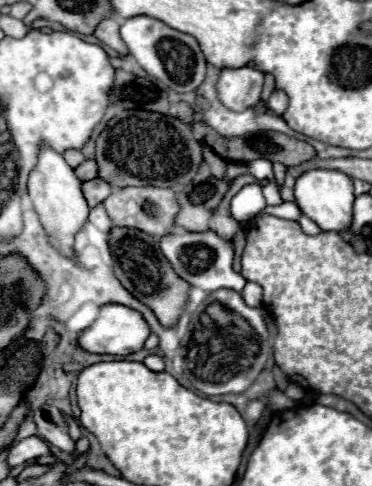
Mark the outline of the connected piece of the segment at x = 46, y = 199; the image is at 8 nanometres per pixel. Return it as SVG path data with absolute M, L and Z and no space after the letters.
M40 146L38 164L32 168L28 176L28 194L32 198L34 210L38 212L50 242L66 256L72 254L74 234L84 226L88 218L88 204L80 190L80 180L74 176L74 170L66 164L62 154L56 154L50 146Z

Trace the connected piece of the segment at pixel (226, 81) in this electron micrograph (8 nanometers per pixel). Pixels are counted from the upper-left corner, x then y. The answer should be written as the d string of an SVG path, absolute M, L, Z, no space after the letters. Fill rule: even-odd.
M248 66L236 70L222 68L218 80L218 96L226 108L236 112L254 108L260 102L262 88L264 88L264 74L260 70Z

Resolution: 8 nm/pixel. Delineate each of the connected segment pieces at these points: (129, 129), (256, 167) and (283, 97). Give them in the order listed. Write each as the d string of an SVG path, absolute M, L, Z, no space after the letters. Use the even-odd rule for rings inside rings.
M126 110L114 116L96 138L98 178L110 186L172 186L176 176L194 176L202 162L192 128L178 118L148 110Z
M258 158L254 162L248 164L250 166L250 174L256 176L258 180L274 180L274 174L272 174L272 164L264 158Z
M274 88L272 96L268 100L268 108L282 116L282 112L286 110L286 106L288 106L288 94L284 94L284 90L280 90L280 88Z

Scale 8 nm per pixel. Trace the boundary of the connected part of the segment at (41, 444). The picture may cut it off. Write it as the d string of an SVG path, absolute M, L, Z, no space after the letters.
M30 436L8 448L6 464L8 464L8 468L14 468L18 464L28 464L28 462L34 462L36 458L48 456L48 454L50 454L48 444L38 436Z

